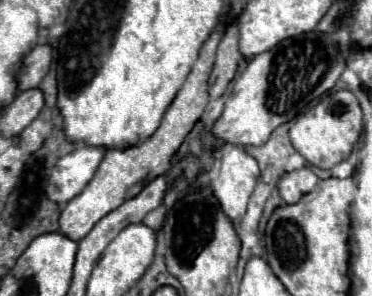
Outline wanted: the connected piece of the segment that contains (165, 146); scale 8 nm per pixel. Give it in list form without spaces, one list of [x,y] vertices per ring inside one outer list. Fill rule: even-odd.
[[[219,24],[213,30],[213,34],[209,36],[209,40],[203,44],[191,74],[187,76],[183,88],[179,90],[179,94],[173,100],[173,104],[169,106],[169,110],[165,112],[163,122],[157,128],[157,132],[147,142],[143,142],[139,146],[105,152],[105,158],[103,158],[101,166],[97,168],[93,180],[85,186],[85,190],[79,196],[75,196],[71,202],[67,202],[61,208],[61,214],[59,214],[59,232],[61,234],[71,238],[73,242],[81,242],[81,238],[85,238],[91,232],[91,228],[105,214],[109,214],[111,210],[121,206],[125,200],[135,198],[153,178],[159,178],[159,176],[169,172],[173,156],[177,154],[177,150],[181,148],[181,144],[185,142],[185,138],[193,130],[193,126],[199,122],[199,118],[201,118],[201,114],[203,114],[203,110],[209,102],[207,78],[209,78],[213,62],[215,62],[215,52],[217,52],[217,44],[221,40],[221,34],[223,34],[223,24]]]

